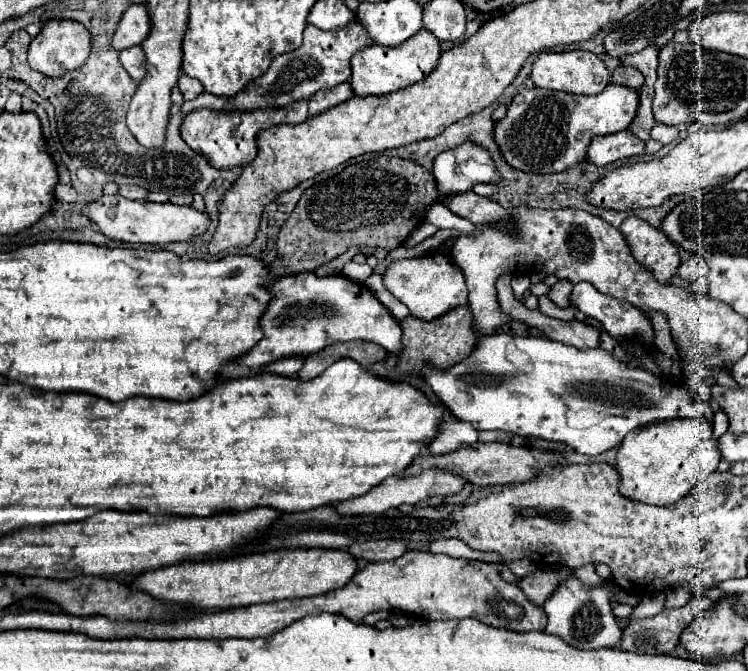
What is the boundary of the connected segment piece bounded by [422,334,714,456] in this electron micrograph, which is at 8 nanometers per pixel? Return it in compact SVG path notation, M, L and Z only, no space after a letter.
M510 334L484 336L462 362L446 370L424 364L422 374L424 380L432 386L434 394L450 408L450 412L456 418L470 422L476 430L506 430L524 438L564 442L576 452L590 456L618 446L628 432L640 426L668 418L712 420L714 412L708 402L694 402L688 394L688 388L672 386L650 372L628 368L624 362L618 362L602 348L576 350L546 338L516 338Z

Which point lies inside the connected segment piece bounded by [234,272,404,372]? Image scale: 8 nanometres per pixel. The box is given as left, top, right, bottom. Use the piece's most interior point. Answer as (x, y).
(306, 312)

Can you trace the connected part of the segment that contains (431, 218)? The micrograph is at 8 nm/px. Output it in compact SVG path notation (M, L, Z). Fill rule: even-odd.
M439 202L428 206L425 222L435 225L439 229L454 229L464 234L474 234L476 227L469 220L456 216Z

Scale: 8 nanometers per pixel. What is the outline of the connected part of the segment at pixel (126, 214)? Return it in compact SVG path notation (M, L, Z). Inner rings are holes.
M102 196L92 202L84 214L94 220L100 230L122 242L140 242L140 244L168 244L168 242L188 242L202 236L210 226L210 216L196 210L194 206L174 206L174 204L156 204L142 200L126 200L122 196Z

